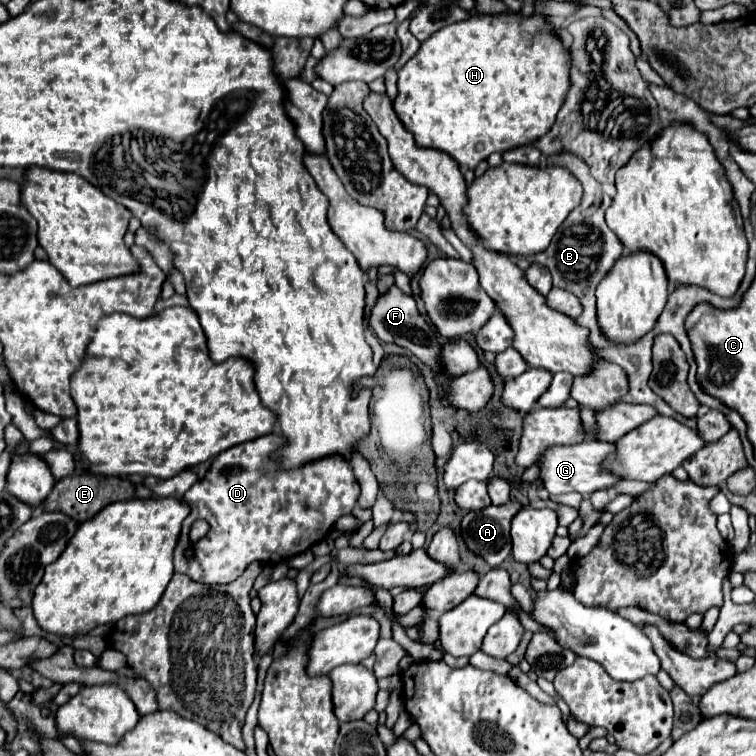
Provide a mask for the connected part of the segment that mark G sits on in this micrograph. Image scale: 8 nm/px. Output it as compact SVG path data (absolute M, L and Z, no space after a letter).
M587 440L587 442L575 444L575 446L553 446L539 460L539 464L541 464L541 476L539 478L543 480L545 490L549 494L565 494L565 492L593 494L595 490L611 488L623 480L617 474L611 474L603 466L605 458L609 458L613 452L615 452L615 444L607 444L607 442L599 442L599 440Z

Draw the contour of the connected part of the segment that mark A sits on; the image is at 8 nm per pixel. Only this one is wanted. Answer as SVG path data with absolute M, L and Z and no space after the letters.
M507 502L465 514L461 522L461 538L465 546L481 556L491 568L497 568L511 552L509 524L519 510L519 502Z

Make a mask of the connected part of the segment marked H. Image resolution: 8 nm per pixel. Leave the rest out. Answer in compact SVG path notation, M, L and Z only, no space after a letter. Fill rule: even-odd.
M505 12L505 14L471 14L471 18L463 20L463 22L455 22L451 26L445 26L441 30L437 30L431 38L427 38L419 52L415 54L415 58L411 58L401 70L399 70L399 80L397 80L397 88L399 94L393 102L395 112L399 116L399 120L403 122L403 126L415 136L417 146L423 148L437 148L447 152L453 160L457 160L459 166L463 168L475 168L481 160L485 160L489 154L493 152L505 152L511 150L515 146L523 146L529 144L531 140L541 138L543 134L547 134L551 130L551 126L555 124L557 112L563 106L565 98L567 98L567 90L571 88L571 54L567 50L567 46L563 44L563 40L557 36L557 28L551 22L549 16L541 18L541 14L531 14L531 16L523 16L517 12Z

